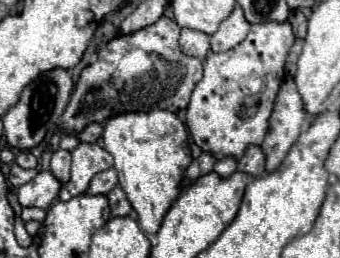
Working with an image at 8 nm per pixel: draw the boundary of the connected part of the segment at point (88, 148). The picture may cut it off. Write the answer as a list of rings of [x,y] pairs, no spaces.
[[[82,142],[76,150],[72,150],[72,176],[68,184],[62,188],[60,198],[70,200],[72,196],[80,196],[88,190],[88,184],[94,174],[112,168],[112,156],[100,144]]]

